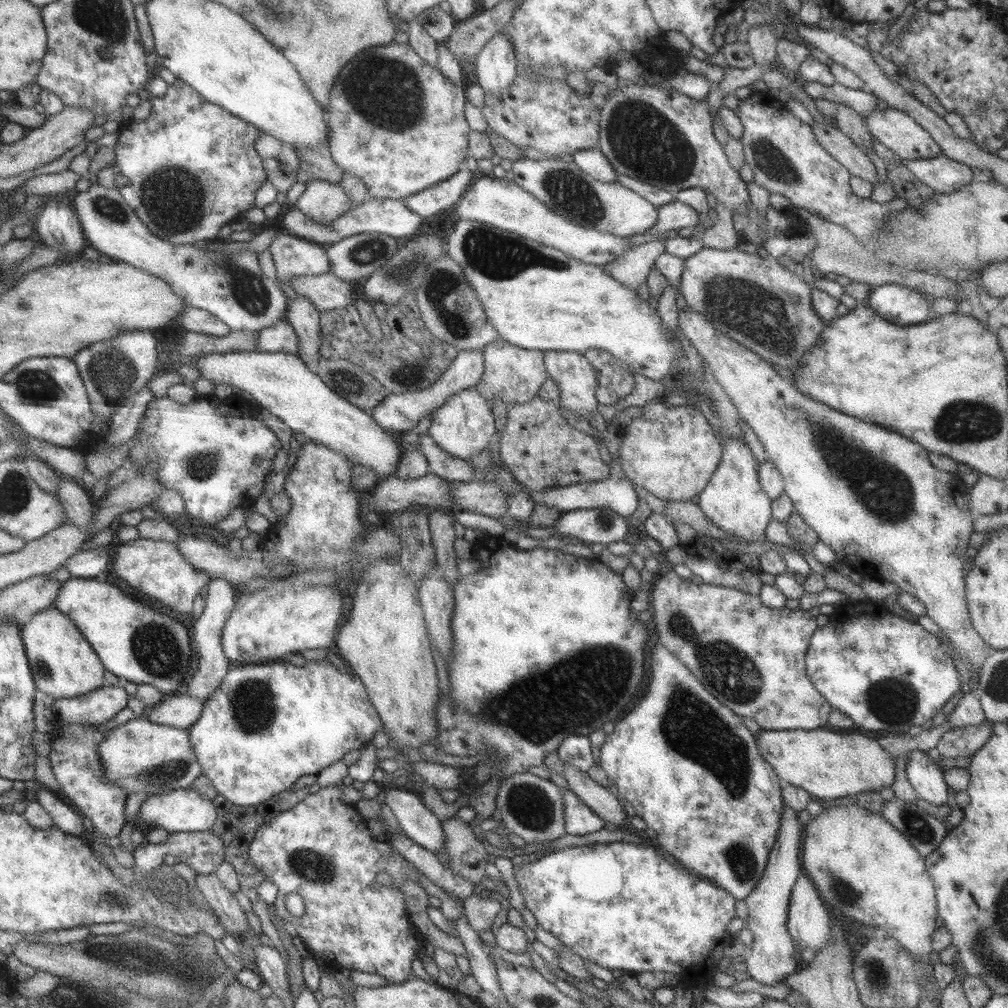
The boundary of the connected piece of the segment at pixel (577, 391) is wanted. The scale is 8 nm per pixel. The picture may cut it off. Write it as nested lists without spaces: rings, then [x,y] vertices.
[[[542,351],[542,357],[547,377],[557,385],[558,400],[555,403],[558,407],[569,410],[571,414],[578,414],[587,419],[589,414],[597,408],[595,398],[597,380],[591,364],[579,351]]]

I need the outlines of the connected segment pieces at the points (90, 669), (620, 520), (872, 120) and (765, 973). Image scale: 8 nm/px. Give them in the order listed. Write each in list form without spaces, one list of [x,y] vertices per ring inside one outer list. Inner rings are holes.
[[[48,607],[34,614],[19,631],[37,691],[49,698],[73,698],[106,684],[101,661],[66,614]]]
[[[608,508],[564,511],[552,524],[554,532],[562,536],[573,536],[584,543],[601,545],[623,540],[627,532],[628,519]]]
[[[888,106],[884,110],[875,108],[871,109],[866,115],[859,115],[861,115],[872,138],[886,146],[899,158],[904,160],[931,158],[939,155],[941,152],[937,143],[931,138],[931,135],[902,110]]]
[[[788,806],[782,808],[779,830],[767,856],[763,874],[755,888],[744,898],[748,910],[747,927],[752,934],[749,956],[744,962],[749,976],[760,985],[771,986],[782,982],[787,975],[794,973],[801,963],[792,953],[792,940],[786,929],[791,889],[803,871],[799,855],[799,842],[802,840],[803,830],[799,821],[795,819],[796,813],[797,811],[791,810]]]

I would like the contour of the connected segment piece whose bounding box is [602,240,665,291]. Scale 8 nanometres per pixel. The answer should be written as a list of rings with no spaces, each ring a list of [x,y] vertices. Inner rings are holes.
[[[653,240],[627,250],[623,256],[617,257],[615,262],[609,262],[602,270],[621,285],[637,290],[646,283],[647,272],[654,266],[655,257],[665,253],[664,240]]]

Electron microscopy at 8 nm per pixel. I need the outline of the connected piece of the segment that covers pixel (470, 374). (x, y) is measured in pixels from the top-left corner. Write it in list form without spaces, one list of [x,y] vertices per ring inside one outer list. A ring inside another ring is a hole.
[[[482,348],[479,350],[461,350],[448,365],[446,372],[441,374],[429,388],[404,393],[387,393],[377,406],[371,409],[371,418],[384,430],[385,434],[398,434],[411,430],[424,416],[430,416],[452,394],[467,388],[474,388],[479,383],[483,372]]]

